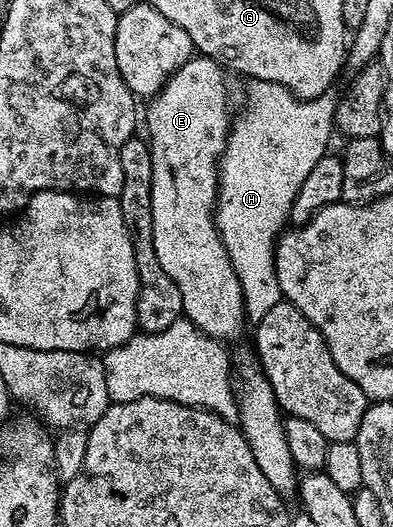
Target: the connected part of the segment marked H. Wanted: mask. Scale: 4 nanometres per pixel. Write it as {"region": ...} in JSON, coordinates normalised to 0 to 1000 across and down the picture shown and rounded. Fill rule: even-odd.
{"region":[[[636,150],[626,159],[634,161],[623,167],[613,222],[590,230],[573,290],[557,300],[547,416],[562,457],[588,490],[588,505],[598,505],[598,520],[618,550],[623,598],[651,611],[679,596],[679,588],[690,588],[690,581],[718,575],[695,476],[705,472],[705,450],[738,423],[740,391],[751,383],[751,368],[761,368],[761,353],[771,353],[802,307],[840,287],[837,264],[852,258],[847,218],[860,184],[835,173],[789,190],[763,190],[748,175],[700,156]]]}

